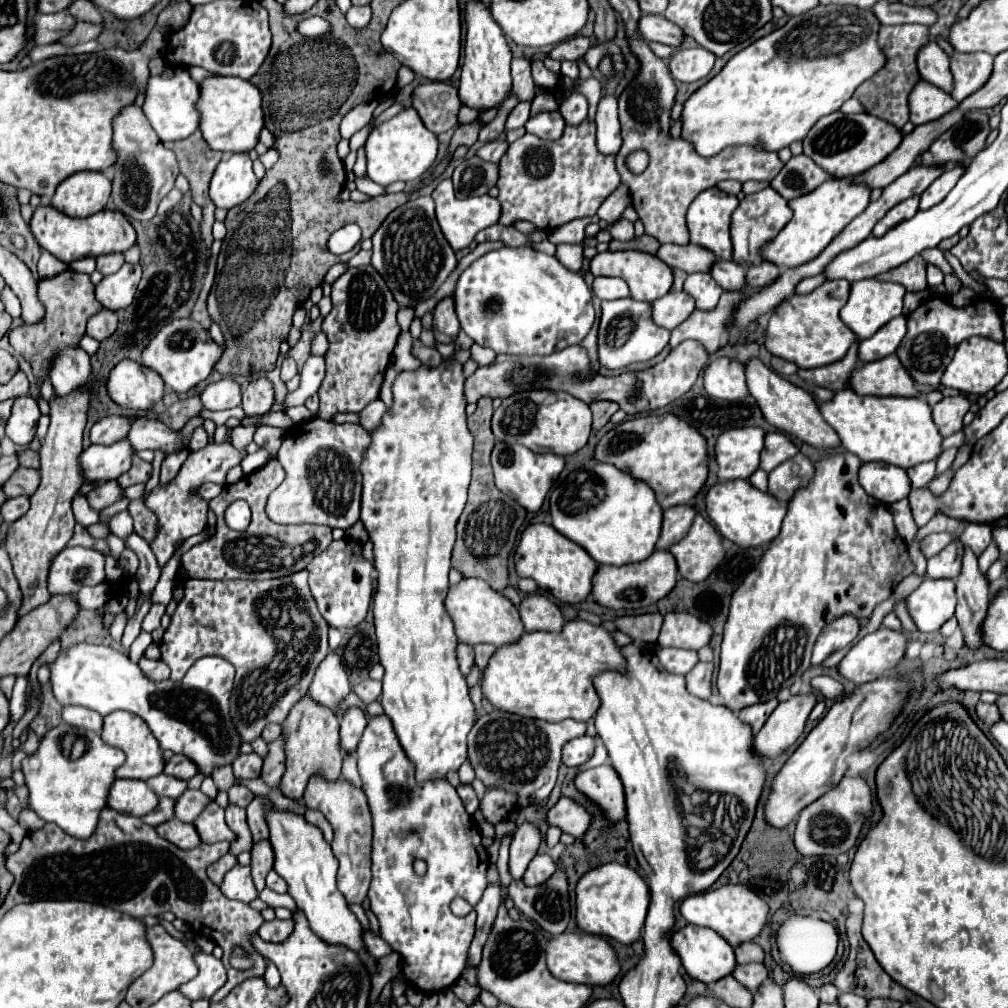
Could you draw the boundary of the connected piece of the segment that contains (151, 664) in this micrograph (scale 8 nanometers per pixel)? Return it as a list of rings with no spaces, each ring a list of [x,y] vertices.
[[[141,658],[139,660],[141,670],[151,678],[151,680],[165,680],[169,678],[169,666],[163,660],[149,660],[149,658]]]

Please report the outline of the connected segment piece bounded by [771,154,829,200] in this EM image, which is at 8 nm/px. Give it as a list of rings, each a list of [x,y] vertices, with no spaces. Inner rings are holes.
[[[793,156],[783,170],[771,180],[771,186],[785,198],[797,198],[801,194],[813,192],[821,182],[829,180],[829,174],[821,170],[809,156]]]

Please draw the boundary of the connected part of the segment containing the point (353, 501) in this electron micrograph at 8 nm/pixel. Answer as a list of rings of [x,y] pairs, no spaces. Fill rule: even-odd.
[[[311,418],[289,428],[277,454],[287,476],[269,496],[267,516],[277,524],[323,524],[349,530],[359,520],[359,464],[369,440],[369,432],[359,424],[335,424],[321,418]]]

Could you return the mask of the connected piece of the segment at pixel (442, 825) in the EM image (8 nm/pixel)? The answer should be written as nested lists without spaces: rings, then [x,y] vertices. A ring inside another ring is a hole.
[[[385,714],[371,718],[355,754],[363,780],[363,792],[373,816],[373,880],[369,888],[371,910],[379,920],[381,938],[397,954],[401,954],[405,962],[403,974],[407,980],[423,992],[439,992],[453,986],[461,976],[477,918],[475,910],[463,918],[453,916],[449,904],[457,896],[465,898],[471,906],[479,902],[483,890],[487,888],[489,854],[481,844],[475,820],[465,812],[461,798],[447,780],[427,780],[425,784],[417,784],[417,780],[413,780],[413,764],[409,764],[401,744],[397,744],[393,724]],[[415,860],[427,862],[425,876],[415,874]]]

